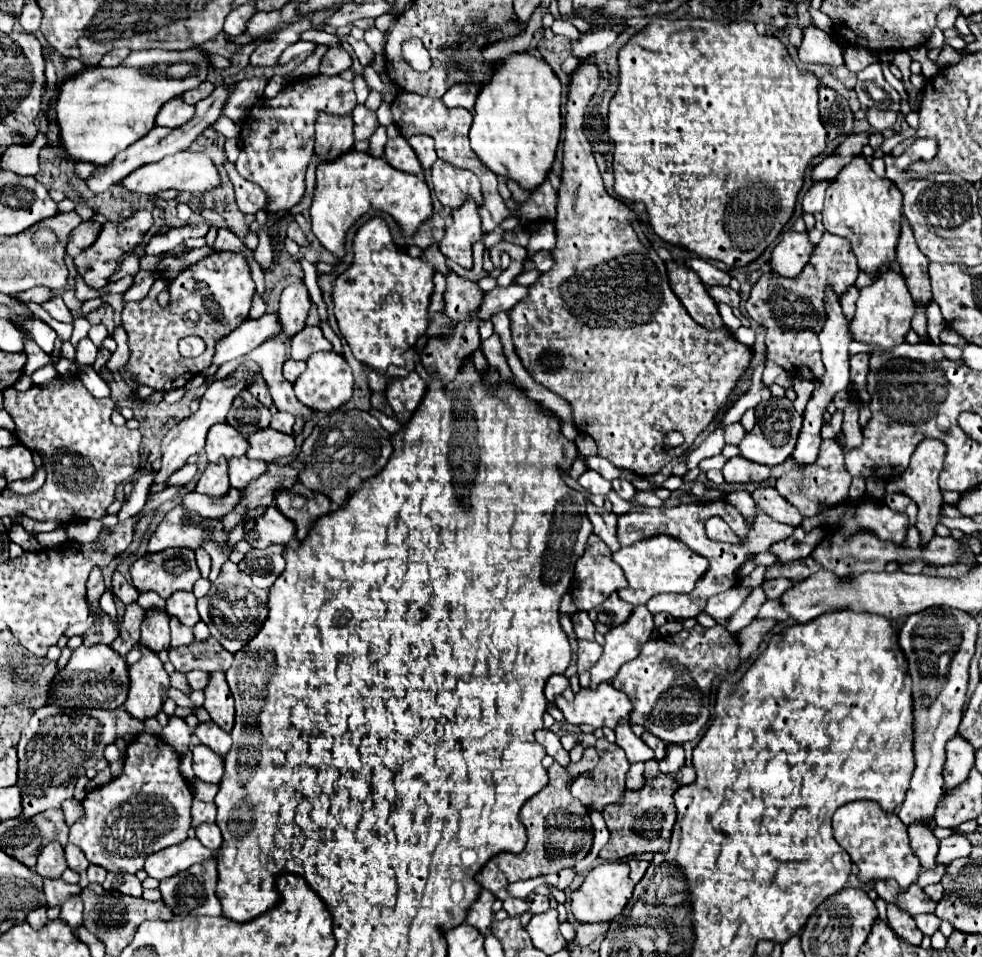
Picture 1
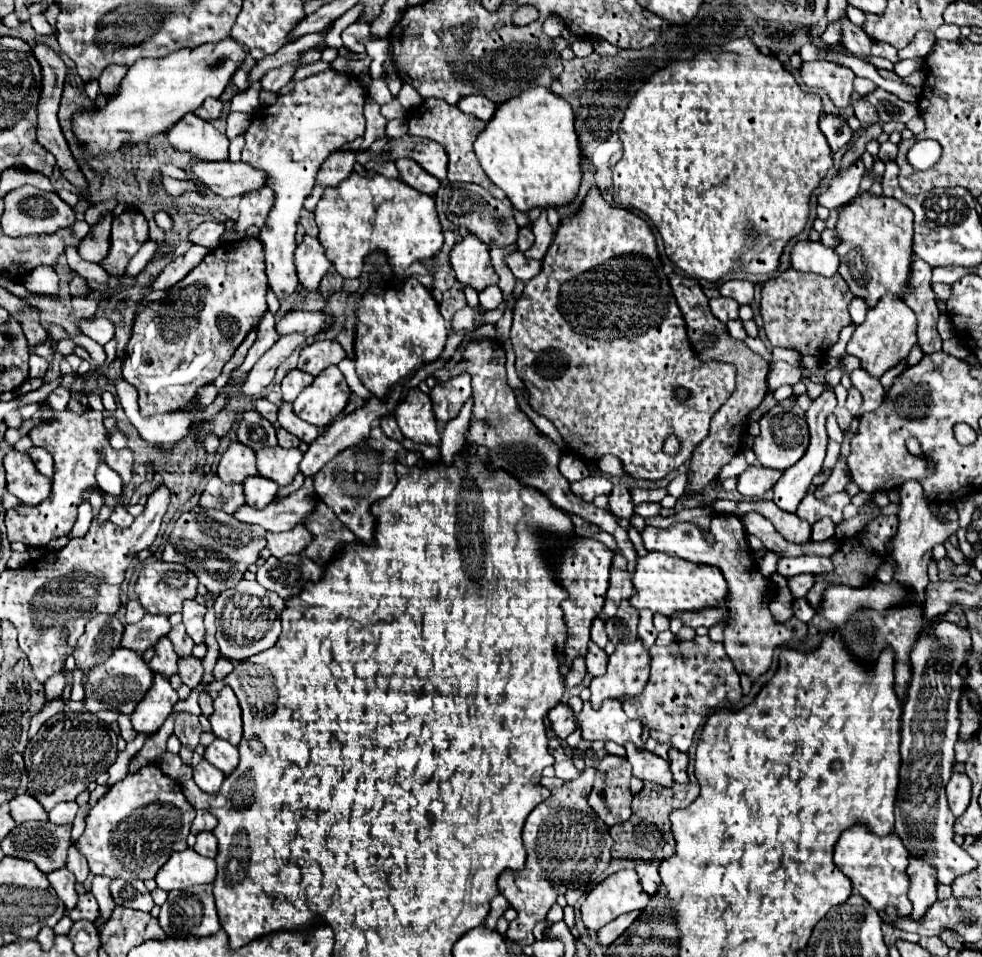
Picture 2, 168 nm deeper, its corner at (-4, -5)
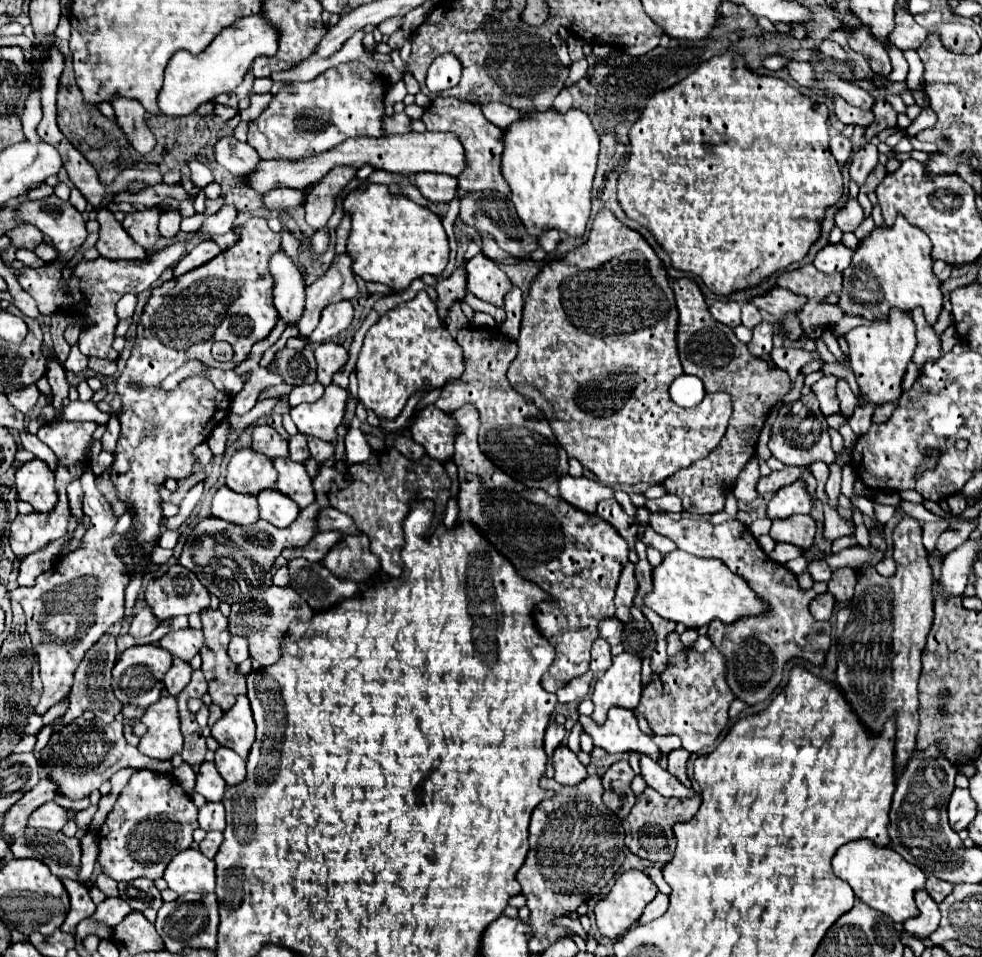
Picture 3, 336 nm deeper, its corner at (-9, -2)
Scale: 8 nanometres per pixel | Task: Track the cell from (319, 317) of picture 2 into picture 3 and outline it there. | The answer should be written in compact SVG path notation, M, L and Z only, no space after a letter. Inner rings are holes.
M341 301L341 303L333 303L333 305L325 307L321 313L319 327L315 329L315 343L329 341L331 337L335 337L343 329L347 329L351 325L351 321L353 321L351 301Z

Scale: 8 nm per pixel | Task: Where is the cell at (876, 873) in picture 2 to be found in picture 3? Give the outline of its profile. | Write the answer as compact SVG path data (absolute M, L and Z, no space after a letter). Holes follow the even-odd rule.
M861 839L861 841L851 841L837 849L833 857L833 871L839 879L847 881L859 901L869 905L875 911L881 911L889 915L895 923L903 923L909 917L917 917L917 905L913 901L915 891L925 889L925 873L907 863L897 851L891 847L875 847L871 841Z

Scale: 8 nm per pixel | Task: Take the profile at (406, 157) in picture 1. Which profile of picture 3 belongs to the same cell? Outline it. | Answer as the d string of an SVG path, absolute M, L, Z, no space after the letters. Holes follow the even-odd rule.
M421 173L413 177L417 189L431 203L449 203L457 195L457 179L439 173Z

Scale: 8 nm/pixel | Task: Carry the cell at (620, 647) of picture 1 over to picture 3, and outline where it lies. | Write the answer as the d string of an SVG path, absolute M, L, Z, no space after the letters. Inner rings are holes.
M621 653L613 657L613 665L593 687L595 711L591 719L601 725L605 723L607 711L611 707L623 707L633 711L641 697L641 659L631 653Z

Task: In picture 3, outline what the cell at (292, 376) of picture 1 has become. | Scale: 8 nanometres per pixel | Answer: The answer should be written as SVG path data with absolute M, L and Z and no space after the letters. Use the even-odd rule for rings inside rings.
M311 383L311 385L301 385L301 387L293 387L293 391L289 393L289 405L297 407L301 403L315 403L317 399L321 399L323 395L323 385L321 383Z

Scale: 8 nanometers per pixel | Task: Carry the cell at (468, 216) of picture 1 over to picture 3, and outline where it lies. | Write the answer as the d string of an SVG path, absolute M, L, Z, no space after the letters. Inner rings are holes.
M477 255L467 261L465 269L469 291L481 301L487 301L495 307L503 307L503 299L513 285L509 277L497 267L497 263L485 259L485 255Z

